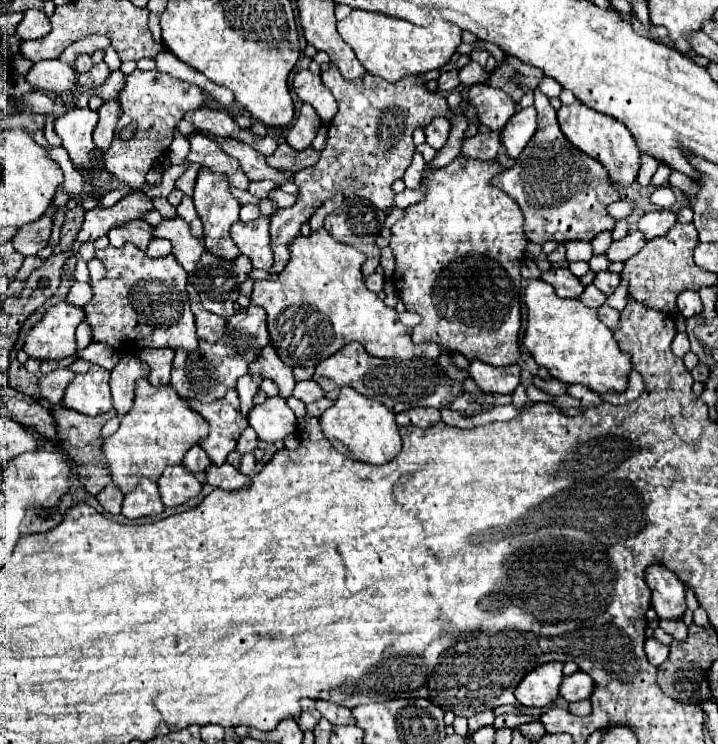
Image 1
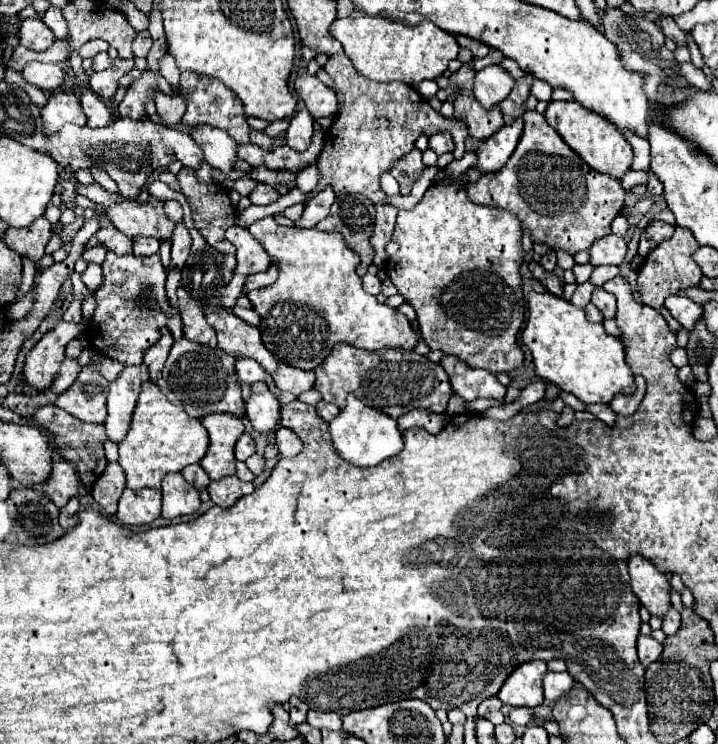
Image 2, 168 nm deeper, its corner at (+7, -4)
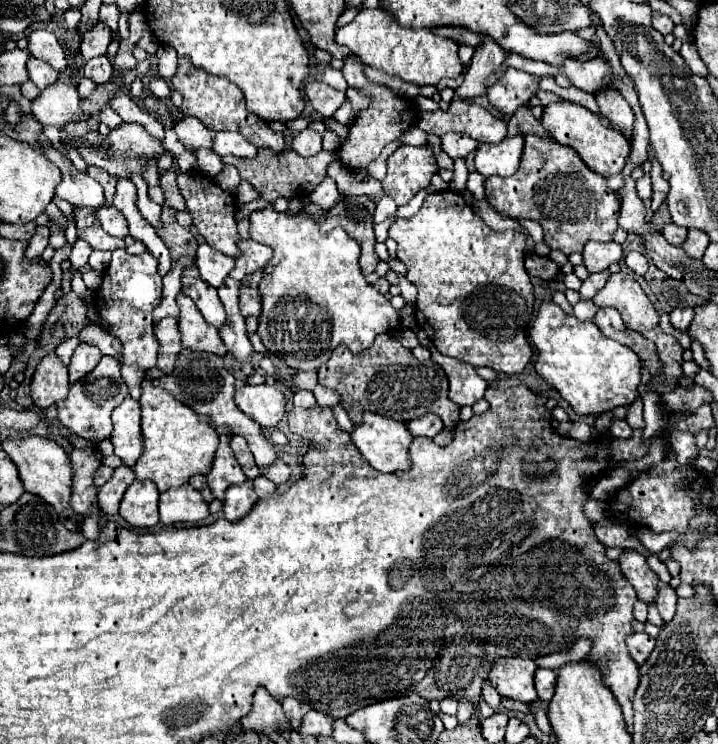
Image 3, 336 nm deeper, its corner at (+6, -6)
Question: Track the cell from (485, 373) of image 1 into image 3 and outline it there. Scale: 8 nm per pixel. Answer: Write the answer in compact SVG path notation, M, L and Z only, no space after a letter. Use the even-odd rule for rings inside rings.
M433 352L433 362L437 362L447 378L449 378L449 398L459 406L473 406L479 398L485 396L487 382L475 372L475 368L467 362L459 362L457 358L443 356L439 352Z

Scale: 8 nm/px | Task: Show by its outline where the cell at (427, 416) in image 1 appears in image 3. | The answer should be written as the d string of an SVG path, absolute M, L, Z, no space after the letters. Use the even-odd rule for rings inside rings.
M425 414L425 416L419 416L415 420L409 420L407 422L407 428L409 428L411 436L435 438L443 430L443 422L435 414Z

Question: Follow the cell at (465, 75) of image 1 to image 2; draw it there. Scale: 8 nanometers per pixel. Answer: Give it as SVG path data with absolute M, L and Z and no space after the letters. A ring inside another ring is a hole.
M488 66L476 72L474 96L486 110L506 100L512 88L514 88L514 78L502 66Z

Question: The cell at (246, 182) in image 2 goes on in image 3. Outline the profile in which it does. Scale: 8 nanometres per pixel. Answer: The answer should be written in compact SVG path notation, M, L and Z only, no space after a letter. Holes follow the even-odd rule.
M225 166L217 176L215 176L215 182L225 190L225 192L235 192L239 182L241 182L241 176L237 172L235 166Z

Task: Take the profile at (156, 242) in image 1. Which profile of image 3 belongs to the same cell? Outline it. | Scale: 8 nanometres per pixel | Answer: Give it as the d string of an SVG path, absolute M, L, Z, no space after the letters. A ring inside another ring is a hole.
M125 236L123 238L125 240L125 250L129 252L129 254L143 254L143 252L147 252L147 246L141 242L141 240L137 240L137 238L133 238L133 236Z

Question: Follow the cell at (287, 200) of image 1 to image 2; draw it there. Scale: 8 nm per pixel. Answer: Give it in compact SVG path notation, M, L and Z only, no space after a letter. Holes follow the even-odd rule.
M256 184L256 190L252 190L248 198L252 200L252 204L266 206L266 204L276 202L280 198L280 194L272 186L268 186L268 184Z

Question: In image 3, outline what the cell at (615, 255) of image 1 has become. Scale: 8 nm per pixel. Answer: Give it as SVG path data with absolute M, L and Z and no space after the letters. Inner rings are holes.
M587 242L583 250L585 266L589 272L601 272L607 270L613 262L619 262L623 258L623 248L617 242Z

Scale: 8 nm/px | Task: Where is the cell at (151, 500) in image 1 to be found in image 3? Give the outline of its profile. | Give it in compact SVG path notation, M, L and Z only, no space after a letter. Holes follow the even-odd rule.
M135 480L121 500L119 514L125 522L129 522L135 528L151 528L159 522L157 500L159 492L155 484L151 484L151 480Z

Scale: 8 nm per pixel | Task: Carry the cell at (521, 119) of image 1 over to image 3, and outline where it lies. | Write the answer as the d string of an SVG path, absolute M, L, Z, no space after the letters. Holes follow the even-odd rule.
M507 136L499 144L479 144L475 150L475 168L487 176L511 176L519 168L523 136Z

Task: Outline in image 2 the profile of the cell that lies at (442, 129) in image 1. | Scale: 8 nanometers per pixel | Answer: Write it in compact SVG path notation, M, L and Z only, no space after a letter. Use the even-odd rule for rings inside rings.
M438 132L438 134L430 136L430 148L440 156L444 152L452 152L454 150L454 140L450 138L450 134Z

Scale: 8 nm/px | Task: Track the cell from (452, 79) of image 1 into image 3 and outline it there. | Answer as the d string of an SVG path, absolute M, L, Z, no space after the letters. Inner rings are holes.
M483 36L483 46L479 46L475 50L475 58L471 60L471 64L465 72L465 82L455 90L457 96L461 96L461 98L483 96L487 78L501 70L501 64L507 54L509 52L499 48L499 44L495 44L491 38Z

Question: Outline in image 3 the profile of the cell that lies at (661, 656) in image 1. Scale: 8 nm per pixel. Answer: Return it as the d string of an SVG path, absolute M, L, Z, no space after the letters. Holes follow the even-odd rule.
M633 632L627 638L627 646L629 646L629 652L631 652L633 660L641 666L649 658L651 650L655 648L655 640L647 632Z

